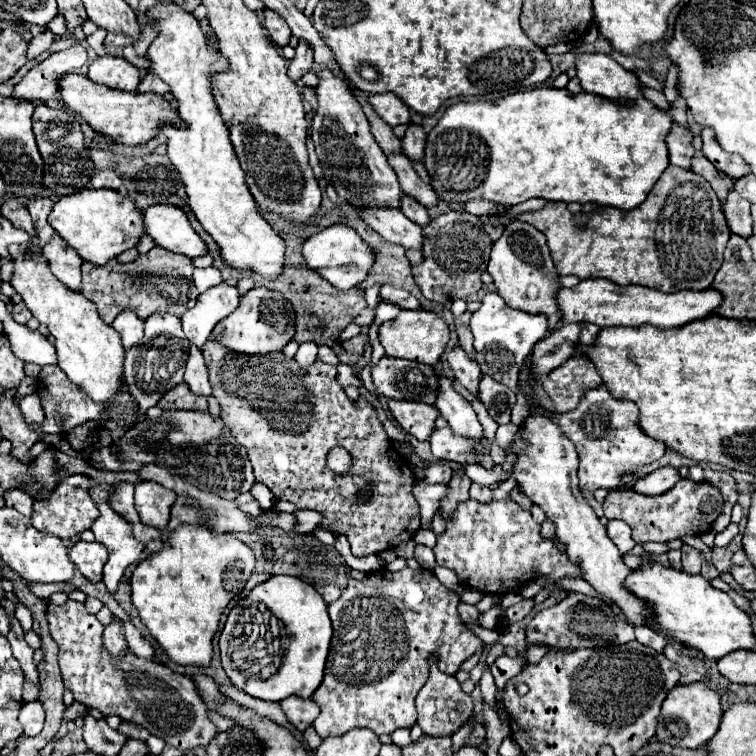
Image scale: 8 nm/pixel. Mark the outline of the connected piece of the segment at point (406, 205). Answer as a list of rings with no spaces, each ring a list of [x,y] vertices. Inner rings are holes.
[[[402,196],[402,206],[400,206],[400,210],[412,220],[412,222],[416,222],[416,224],[420,224],[422,228],[428,224],[428,212],[426,212],[426,208],[420,204],[420,202],[416,202],[412,196]]]

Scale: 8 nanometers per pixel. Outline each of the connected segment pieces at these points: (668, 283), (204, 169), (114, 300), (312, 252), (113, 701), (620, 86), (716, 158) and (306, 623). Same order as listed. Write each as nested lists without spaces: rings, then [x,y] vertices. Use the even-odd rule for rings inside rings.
[[[672,164],[648,198],[632,210],[608,206],[588,214],[570,214],[566,204],[546,204],[538,212],[514,218],[532,224],[546,236],[552,260],[562,276],[574,274],[580,280],[608,278],[620,286],[640,284],[662,292],[708,290],[730,238],[720,202],[710,184],[694,172]]]
[[[158,4],[150,10],[156,16],[154,26],[160,30],[158,38],[150,44],[148,56],[152,60],[152,72],[158,74],[178,100],[180,118],[188,128],[162,128],[168,138],[168,156],[174,168],[180,172],[190,208],[198,222],[220,246],[224,264],[240,270],[252,270],[262,278],[276,278],[284,270],[284,240],[270,228],[270,224],[258,214],[256,202],[248,192],[244,172],[228,140],[228,128],[216,112],[212,100],[212,72],[224,68],[224,58],[216,48],[208,46],[208,38],[202,34],[198,20],[184,12],[178,4]]]
[[[156,246],[148,254],[142,254],[136,262],[128,264],[128,272],[116,272],[110,266],[98,266],[92,262],[82,262],[82,288],[80,292],[98,306],[100,318],[106,324],[112,324],[116,314],[124,308],[138,312],[142,320],[154,312],[170,312],[182,316],[196,304],[198,290],[192,280],[194,266],[190,258],[170,254],[168,250]]]
[[[334,224],[310,236],[302,246],[302,254],[306,258],[308,268],[324,276],[330,284],[334,284],[340,290],[350,290],[356,288],[360,282],[364,282],[374,264],[372,246],[368,246],[360,236],[356,236],[356,232],[346,224]]]
[[[68,600],[62,606],[54,606],[48,604],[46,610],[46,618],[50,624],[50,634],[58,644],[58,666],[62,672],[62,680],[66,690],[72,692],[74,700],[78,700],[80,704],[94,708],[98,712],[102,712],[104,716],[118,716],[122,720],[134,722],[142,728],[146,728],[152,736],[162,738],[166,744],[178,748],[178,750],[192,750],[196,746],[208,746],[208,742],[216,736],[216,726],[208,720],[206,714],[206,704],[202,702],[194,682],[188,676],[182,676],[154,660],[146,660],[146,658],[138,658],[134,656],[130,650],[122,656],[122,658],[114,658],[102,642],[102,632],[104,626],[98,622],[98,618],[94,614],[90,614],[86,610],[84,604],[78,604],[74,600]]]
[[[578,54],[576,72],[584,92],[602,98],[628,98],[640,92],[638,78],[608,54]]]
[[[704,128],[700,136],[702,136],[702,142],[704,142],[704,146],[702,146],[704,156],[706,156],[720,172],[728,174],[728,176],[734,178],[734,180],[750,174],[748,164],[744,164],[744,160],[742,160],[740,156],[728,154],[728,152],[724,152],[724,150],[720,148],[720,144],[716,142],[716,138],[712,138],[712,130],[710,130],[710,128]]]
[[[272,576],[270,580],[266,580],[264,584],[258,584],[244,600],[238,602],[238,606],[230,612],[228,620],[226,620],[226,626],[220,634],[220,658],[222,658],[222,668],[224,672],[230,676],[232,684],[240,690],[244,690],[246,694],[254,696],[254,698],[260,698],[260,700],[266,700],[266,702],[280,702],[288,696],[298,696],[298,698],[310,698],[314,694],[314,690],[320,686],[322,682],[322,676],[324,676],[324,664],[326,664],[326,656],[328,656],[328,648],[330,648],[330,642],[332,638],[332,623],[328,618],[328,612],[326,612],[326,604],[322,600],[322,596],[310,586],[310,584],[304,584],[302,580],[294,578],[294,576]],[[240,612],[242,612],[242,624],[244,624],[244,612],[246,616],[250,616],[250,620],[246,622],[254,622],[252,628],[258,628],[252,630],[252,632],[244,632],[244,626],[242,626],[242,632],[236,632],[238,626],[234,626],[234,618],[240,620]],[[234,636],[248,636],[250,638],[250,644],[252,644],[252,650],[254,652],[270,652],[270,660],[276,660],[280,658],[280,668],[276,674],[272,674],[268,680],[262,680],[258,676],[252,676],[252,678],[246,678],[244,672],[238,672],[238,668],[234,666],[232,662],[232,654],[230,654],[230,640]]]

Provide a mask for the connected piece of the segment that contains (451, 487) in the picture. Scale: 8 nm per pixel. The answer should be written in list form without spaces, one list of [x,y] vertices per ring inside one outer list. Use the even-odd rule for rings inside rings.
[[[454,470],[452,480],[448,482],[448,492],[444,494],[444,498],[440,502],[440,508],[442,508],[444,516],[450,516],[460,502],[468,500],[468,488],[470,488],[470,484],[472,482],[464,474],[464,470]]]

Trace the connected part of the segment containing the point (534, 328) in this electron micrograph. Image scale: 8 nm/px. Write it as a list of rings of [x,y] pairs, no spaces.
[[[488,292],[482,298],[480,310],[472,314],[470,328],[474,334],[476,362],[482,374],[508,386],[510,390],[516,390],[520,364],[524,364],[524,360],[530,356],[534,344],[548,334],[548,320],[544,320],[544,316],[532,316],[528,312],[514,312],[514,308],[508,308],[504,300],[496,296],[496,292]]]

